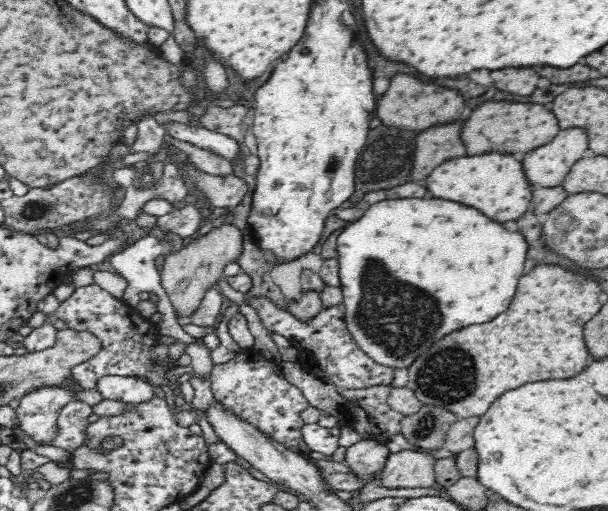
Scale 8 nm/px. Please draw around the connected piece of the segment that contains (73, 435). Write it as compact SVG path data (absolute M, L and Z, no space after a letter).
M71 400L65 407L62 407L60 425L61 430L54 437L52 445L73 452L81 447L81 441L85 439L85 429L90 423L87 417L91 415L91 406L88 403Z

